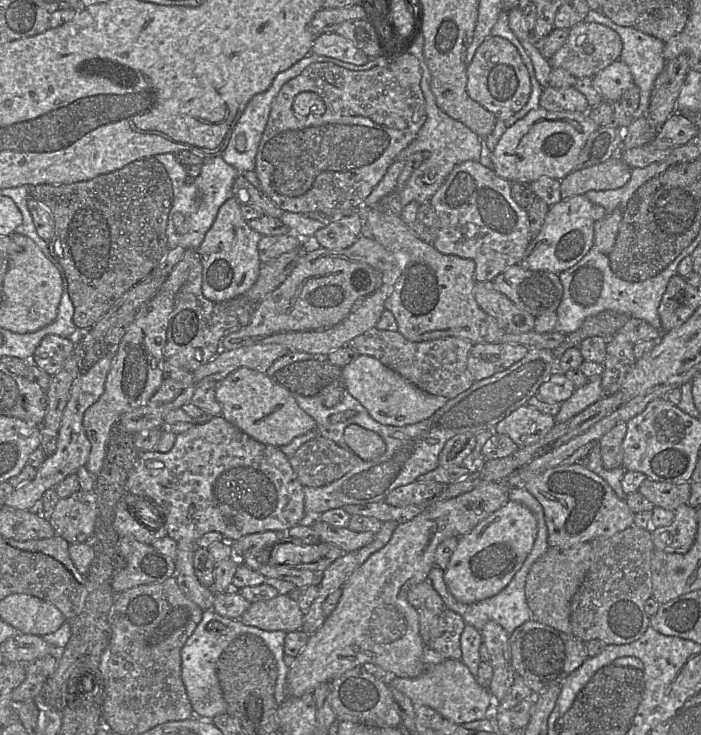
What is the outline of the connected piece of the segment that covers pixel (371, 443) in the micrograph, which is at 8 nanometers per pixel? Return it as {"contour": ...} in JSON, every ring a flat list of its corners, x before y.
{"contour":[[349,425,343,434,349,449,364,461,378,458,386,451,386,444,379,434,359,425]]}

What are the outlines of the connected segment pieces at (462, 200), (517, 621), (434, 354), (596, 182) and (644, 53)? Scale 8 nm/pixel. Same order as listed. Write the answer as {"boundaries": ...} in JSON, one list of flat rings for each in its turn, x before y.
{"boundaries":[[[468,160,454,167,429,202,435,209,441,227,432,245,442,254,456,255,475,262,476,282,492,281,513,265,520,265,531,242,527,210,511,197,511,182,496,175,478,161]],[[511,488,509,492,509,500,517,502,527,507,536,517,537,535,531,552,522,564,519,571,514,575,509,584,498,594,485,600,464,604,458,602,449,592,444,582,444,572,439,567,434,567,430,571,427,580,431,583,434,590,441,596,446,609,450,609,462,616,466,624,472,625,477,630,481,630,483,626,490,621,498,623,510,635,516,628,533,619,532,612,527,604,525,596,525,584,531,566,549,549,548,530,544,518,544,510,539,501,528,491,520,488]],[[372,328,352,339,346,346,359,355,368,355,395,371,419,389,448,400,463,393,474,383,467,370,467,359,474,344,456,337,411,342,398,331]],[[616,154,602,163,574,170,561,179,561,197,565,200,590,190,616,189,625,185,630,176,631,168]],[[590,10,586,15,584,22,602,24,618,33,623,44,619,60,630,68,633,82,639,88,640,92,640,103,636,111,636,118,646,115,650,106,654,81,662,72,666,63,663,57,665,43,658,38,645,34,635,28,619,26,613,23,601,11]]]}

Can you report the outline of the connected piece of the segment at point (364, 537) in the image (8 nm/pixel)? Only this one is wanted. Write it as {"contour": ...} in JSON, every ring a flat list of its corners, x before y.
{"contour":[[313,518,312,527,321,541,334,544,344,552,358,550,375,538,375,534,372,532,355,532,348,527,332,526,319,518]]}

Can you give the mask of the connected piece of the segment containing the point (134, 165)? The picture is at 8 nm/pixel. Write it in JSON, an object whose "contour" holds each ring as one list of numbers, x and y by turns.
{"contour":[[155,158,133,161,113,172,71,184,39,184,29,187,29,197,49,209,54,219,53,236,48,242,51,255,62,266,74,306,73,322,78,330,88,330,131,287,147,277,170,250,167,241,173,187,164,166]]}

